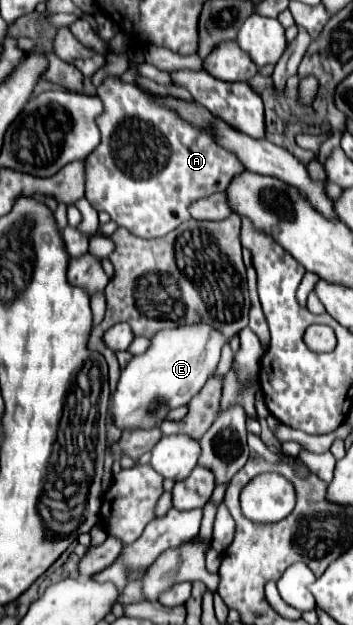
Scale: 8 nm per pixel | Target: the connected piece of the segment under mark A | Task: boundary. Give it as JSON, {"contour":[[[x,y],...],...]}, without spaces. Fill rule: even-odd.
{"contour":[[[105,77],[97,87],[97,97],[103,103],[103,113],[97,117],[97,127],[101,131],[101,143],[93,153],[89,153],[85,163],[85,199],[95,211],[109,213],[117,227],[125,227],[129,233],[141,239],[163,237],[191,215],[187,207],[211,193],[225,191],[229,181],[243,171],[241,161],[221,149],[207,133],[193,129],[187,121],[177,117],[173,111],[159,109],[137,85],[123,83],[119,77]]]}

